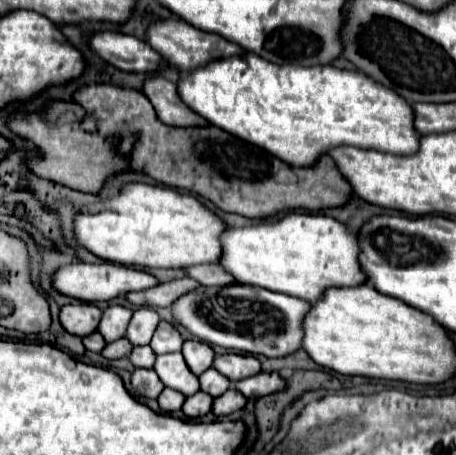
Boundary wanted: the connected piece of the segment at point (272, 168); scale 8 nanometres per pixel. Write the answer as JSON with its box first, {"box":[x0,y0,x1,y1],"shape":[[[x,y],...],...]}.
{"box":[73,84,351,218],"shape":[[[83,84],[75,92],[73,100],[85,108],[85,118],[81,120],[81,128],[85,132],[95,132],[95,134],[101,134],[103,138],[123,138],[125,134],[137,136],[129,156],[129,168],[133,172],[147,174],[171,188],[183,188],[183,190],[195,192],[197,196],[211,200],[223,212],[235,212],[247,218],[263,218],[281,210],[297,210],[297,208],[321,210],[321,208],[341,206],[351,196],[351,186],[343,180],[337,166],[327,154],[319,156],[313,166],[305,166],[305,168],[289,166],[279,158],[271,156],[269,152],[253,144],[247,144],[245,140],[239,140],[237,136],[217,126],[179,128],[179,126],[163,124],[161,120],[157,120],[157,114],[145,94],[133,88],[121,88],[115,84]]]}

